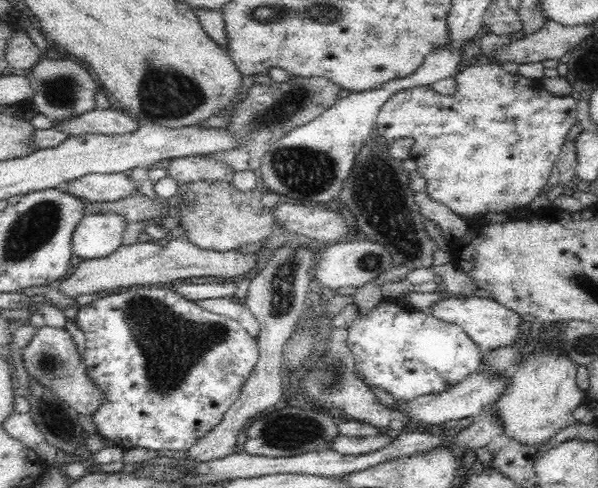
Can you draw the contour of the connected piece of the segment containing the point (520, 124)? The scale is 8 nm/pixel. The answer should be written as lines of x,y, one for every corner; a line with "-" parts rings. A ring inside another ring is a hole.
492,62
490,64
473,64
463,68
454,76
457,83
457,92
454,96
442,96
437,94
431,87
411,88
409,90
400,91
398,94
391,96
387,103
379,111
376,118
376,126
374,136
377,138
383,137
387,140
387,144
391,141
399,140
400,138
413,138
414,144
409,149
409,159
417,163
417,173
423,176
426,182
425,193
435,199
435,202
447,206
451,212
462,216
463,218
477,218
490,212
508,214
513,210
521,211
528,209
528,205
535,198
539,196
541,190
547,180
552,174
553,166
559,158
559,153
563,148
565,136
571,126
575,124
576,118
576,102
577,100
570,98
570,96
557,96
548,92
541,84
540,79
525,78
521,74
510,74
505,72
501,65

